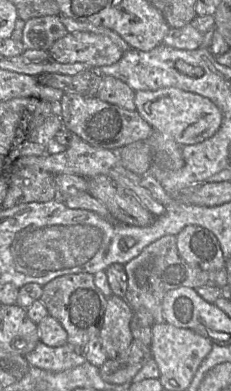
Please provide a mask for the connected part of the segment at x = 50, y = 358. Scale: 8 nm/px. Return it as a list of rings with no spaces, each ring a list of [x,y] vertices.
[[[41,341],[25,357],[31,366],[53,372],[68,370],[87,361],[84,354],[68,343],[60,347],[50,347]]]

